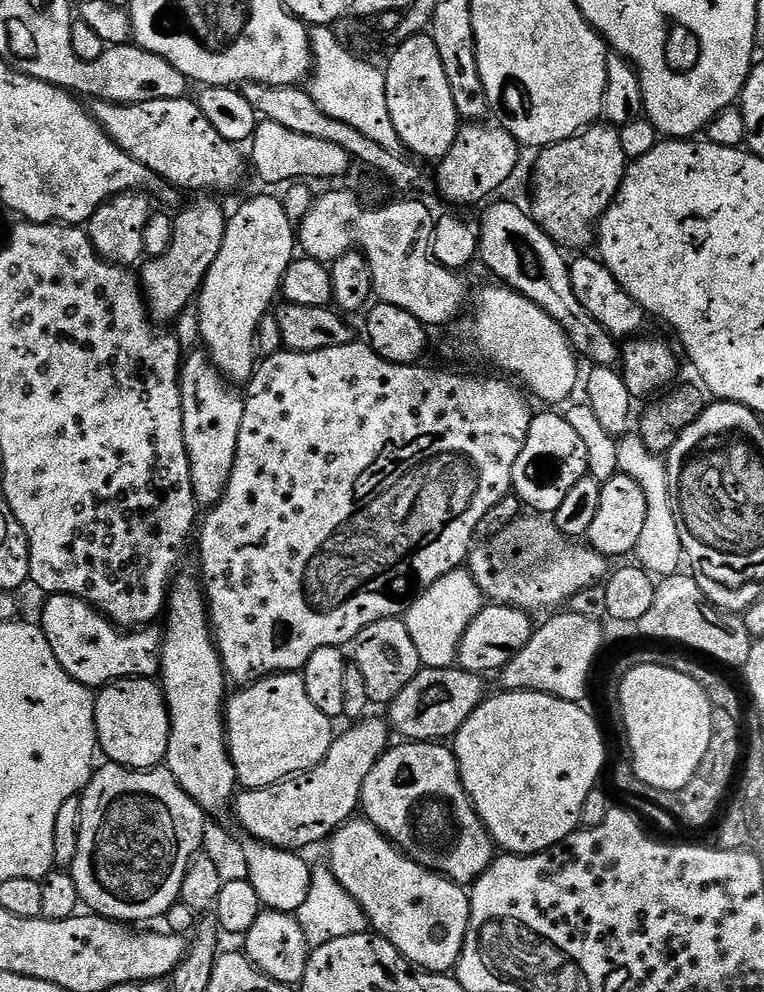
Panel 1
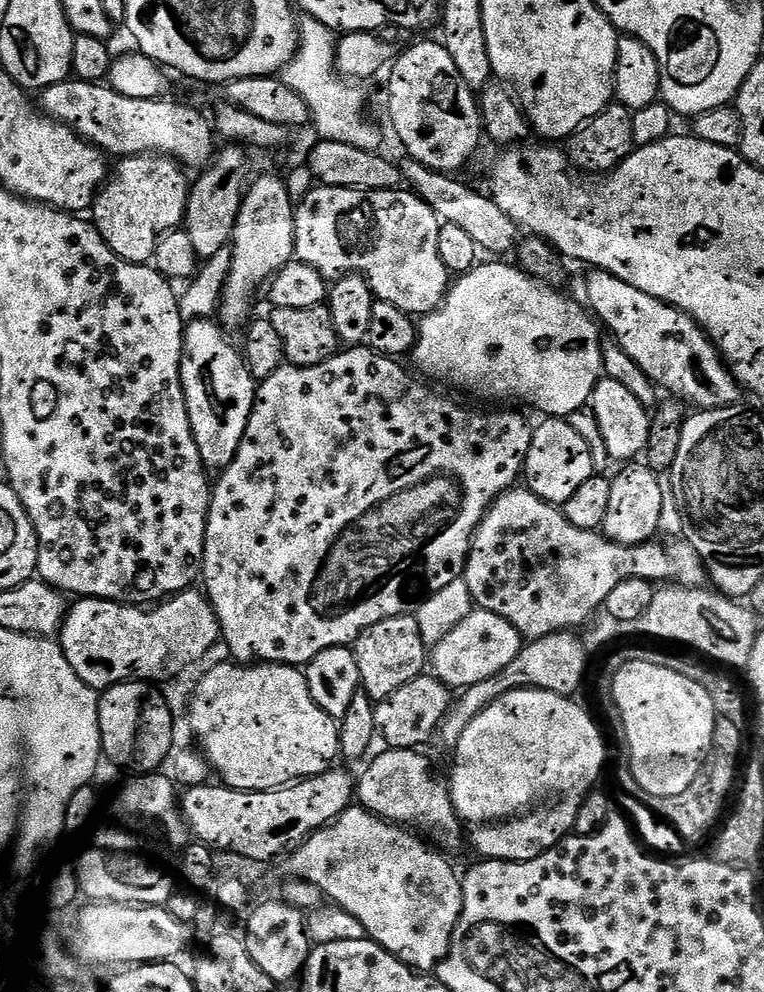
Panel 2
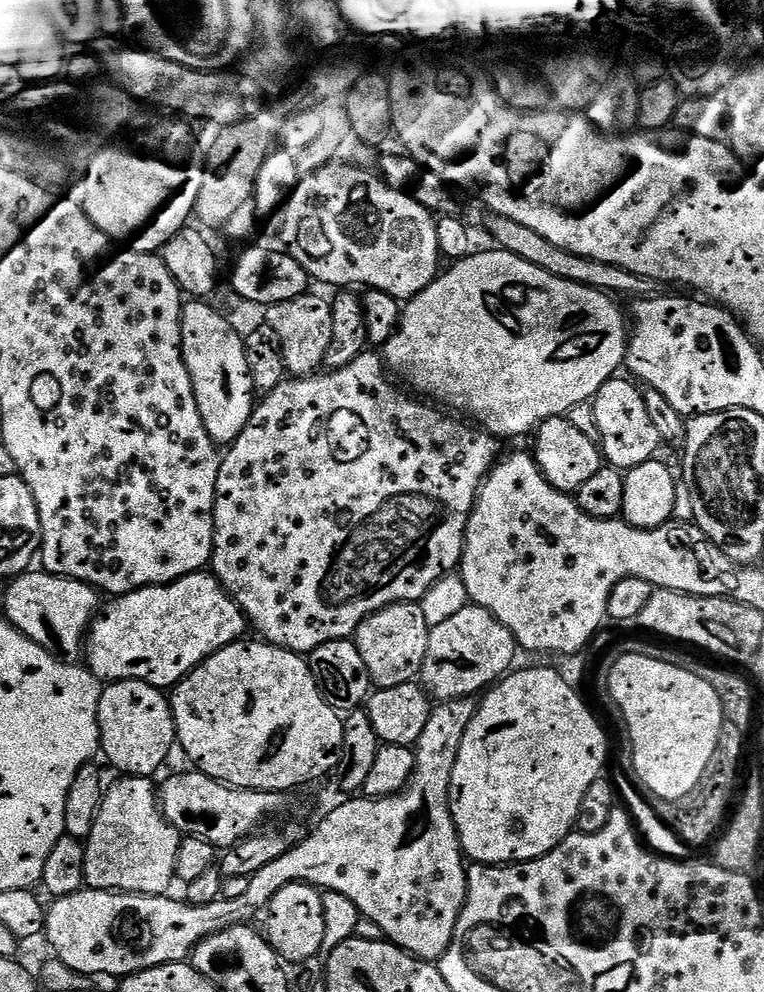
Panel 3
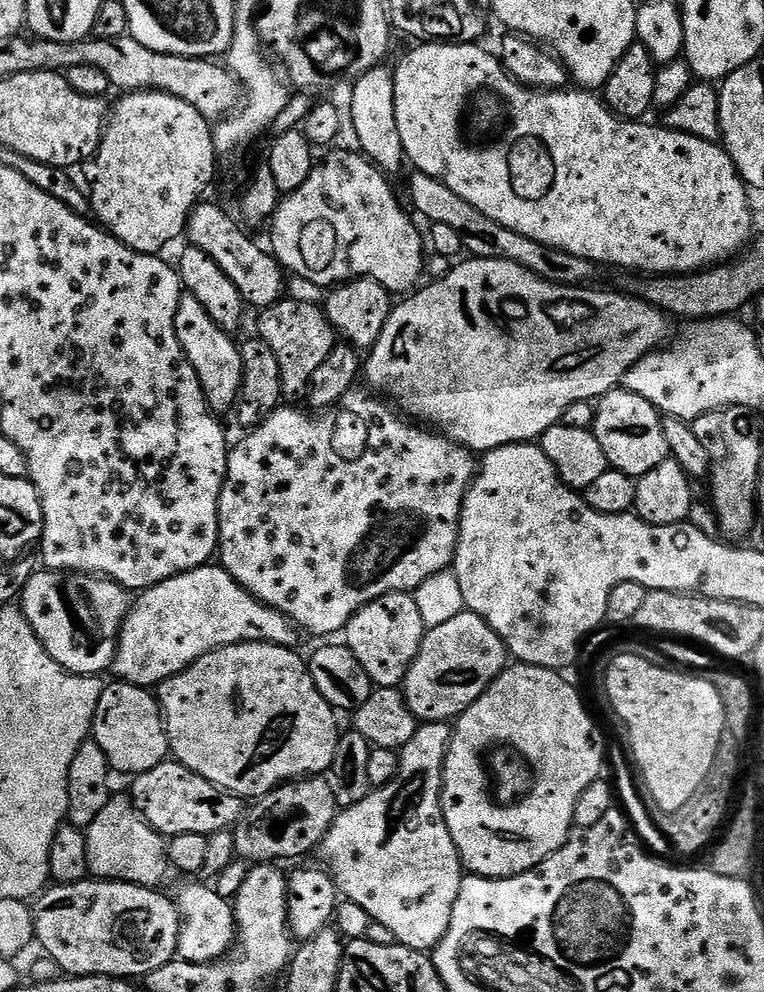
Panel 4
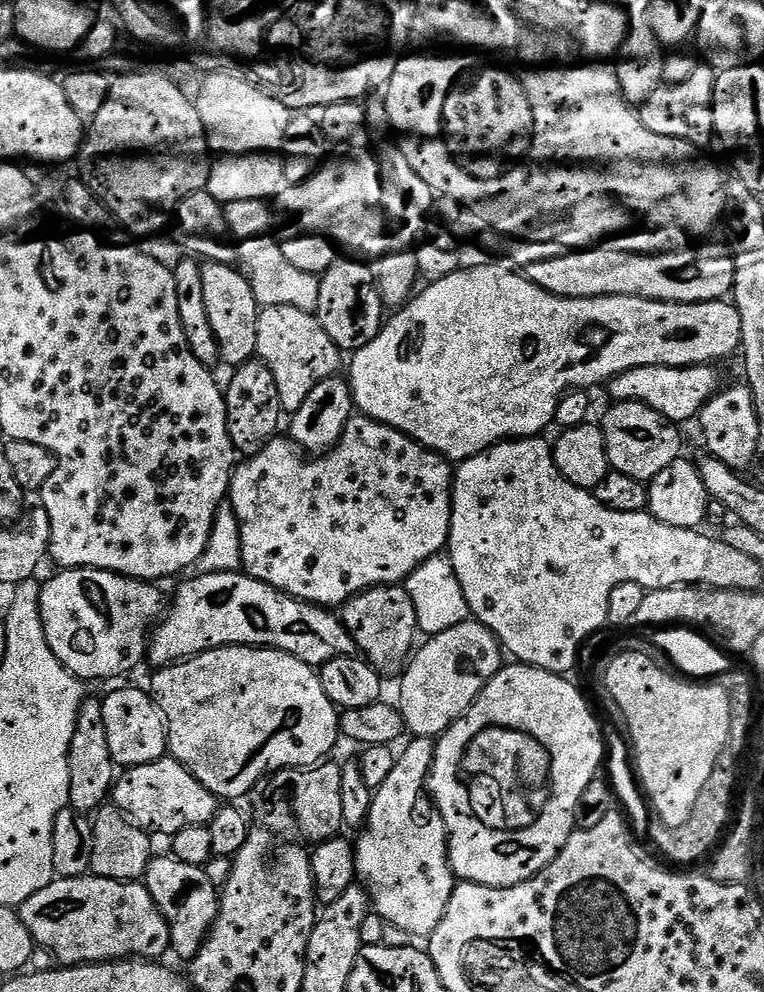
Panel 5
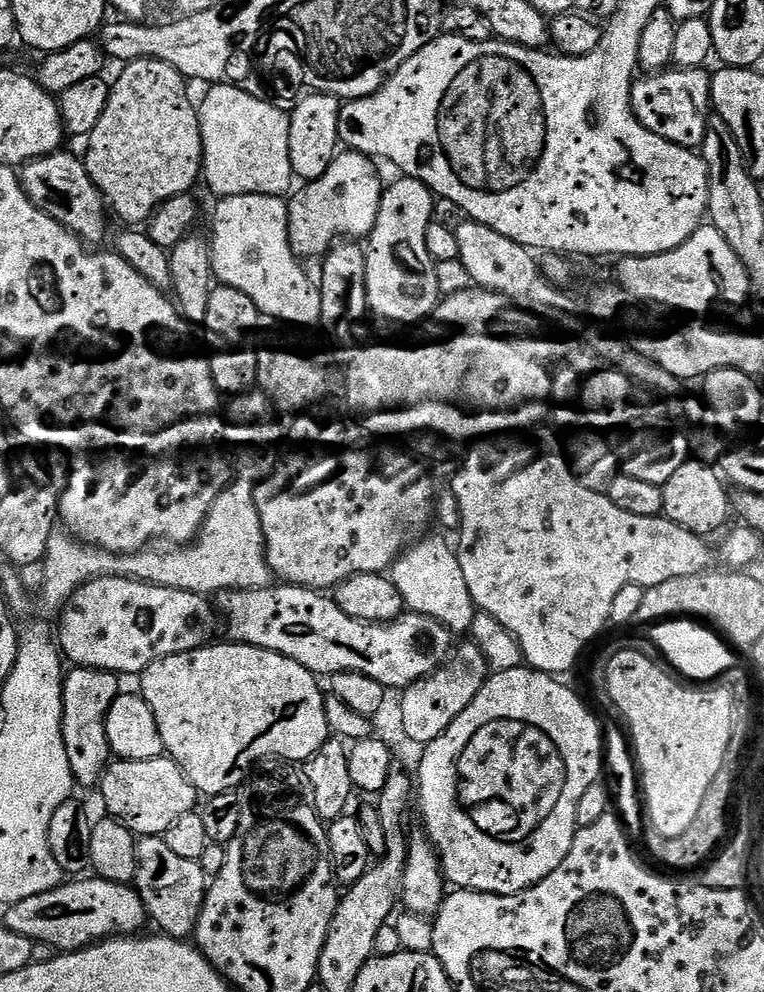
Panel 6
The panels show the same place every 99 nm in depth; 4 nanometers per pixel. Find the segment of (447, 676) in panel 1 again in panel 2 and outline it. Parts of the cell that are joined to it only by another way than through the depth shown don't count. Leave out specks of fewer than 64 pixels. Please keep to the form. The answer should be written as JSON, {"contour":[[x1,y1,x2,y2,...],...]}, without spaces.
{"contour":[[422,674,406,682,406,686,398,686,398,690,390,694,390,698,376,704,374,722,379,739,384,739,388,748,419,749,424,746,420,744,437,735,440,723,444,721,444,715,447,714,453,699,453,689,432,674]]}

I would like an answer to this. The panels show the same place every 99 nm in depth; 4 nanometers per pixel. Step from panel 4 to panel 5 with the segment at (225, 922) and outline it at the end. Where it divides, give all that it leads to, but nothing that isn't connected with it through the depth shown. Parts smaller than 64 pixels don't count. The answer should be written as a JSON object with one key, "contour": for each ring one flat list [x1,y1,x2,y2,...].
{"contour":[[171,854,159,856,148,861,148,871,144,873,142,880,170,926,171,951,177,952,184,962,191,962,204,945,204,939,220,912,218,887,210,882,204,868,190,866,190,862,177,860]]}

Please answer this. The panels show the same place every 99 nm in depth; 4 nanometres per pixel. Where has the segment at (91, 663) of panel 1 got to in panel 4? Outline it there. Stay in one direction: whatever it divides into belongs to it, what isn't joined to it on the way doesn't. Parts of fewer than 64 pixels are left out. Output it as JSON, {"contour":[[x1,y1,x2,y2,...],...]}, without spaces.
{"contour":[[212,562,178,574,153,588,143,589,137,596,140,597,137,600,135,597,134,603,129,607,128,617,120,627,120,640,116,644,111,671,116,672,117,681,136,684,140,688,158,686,216,648,225,648,231,644,277,644,283,648,295,649,300,640,301,633,292,621,278,610,255,600,226,569]]}

